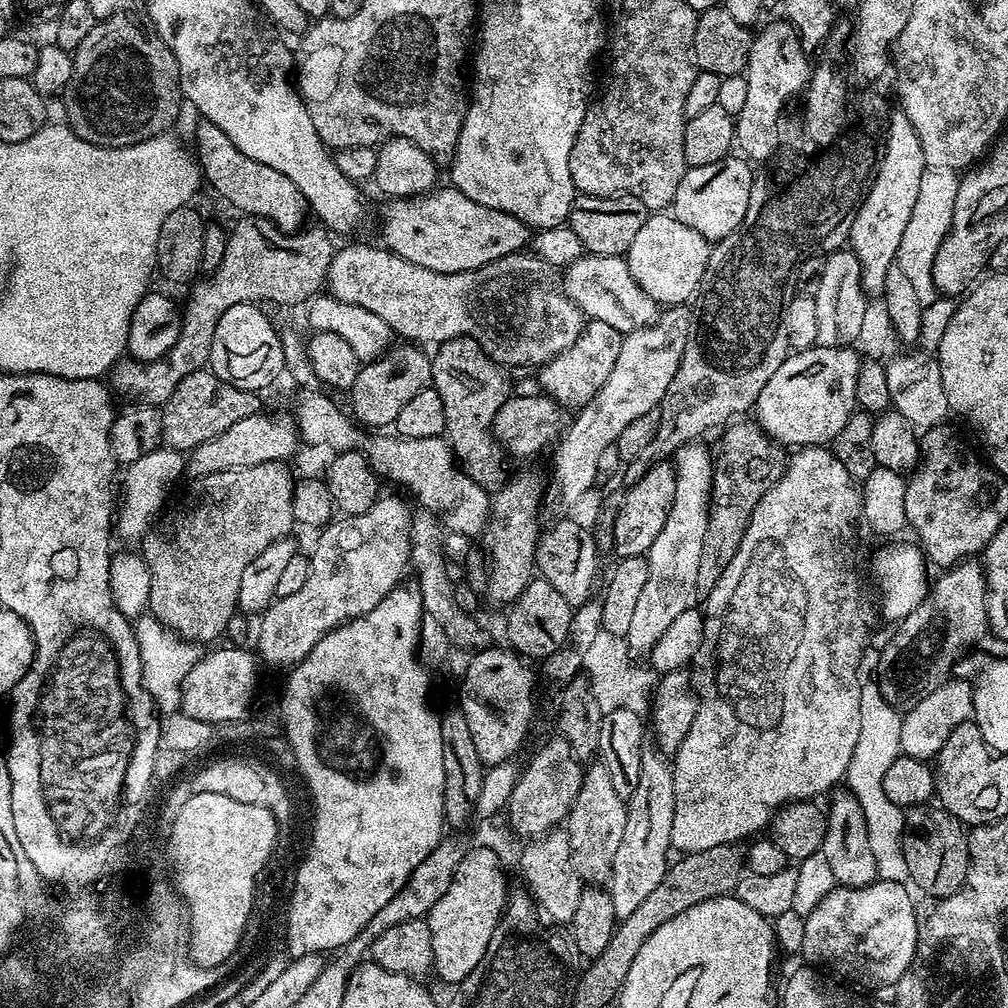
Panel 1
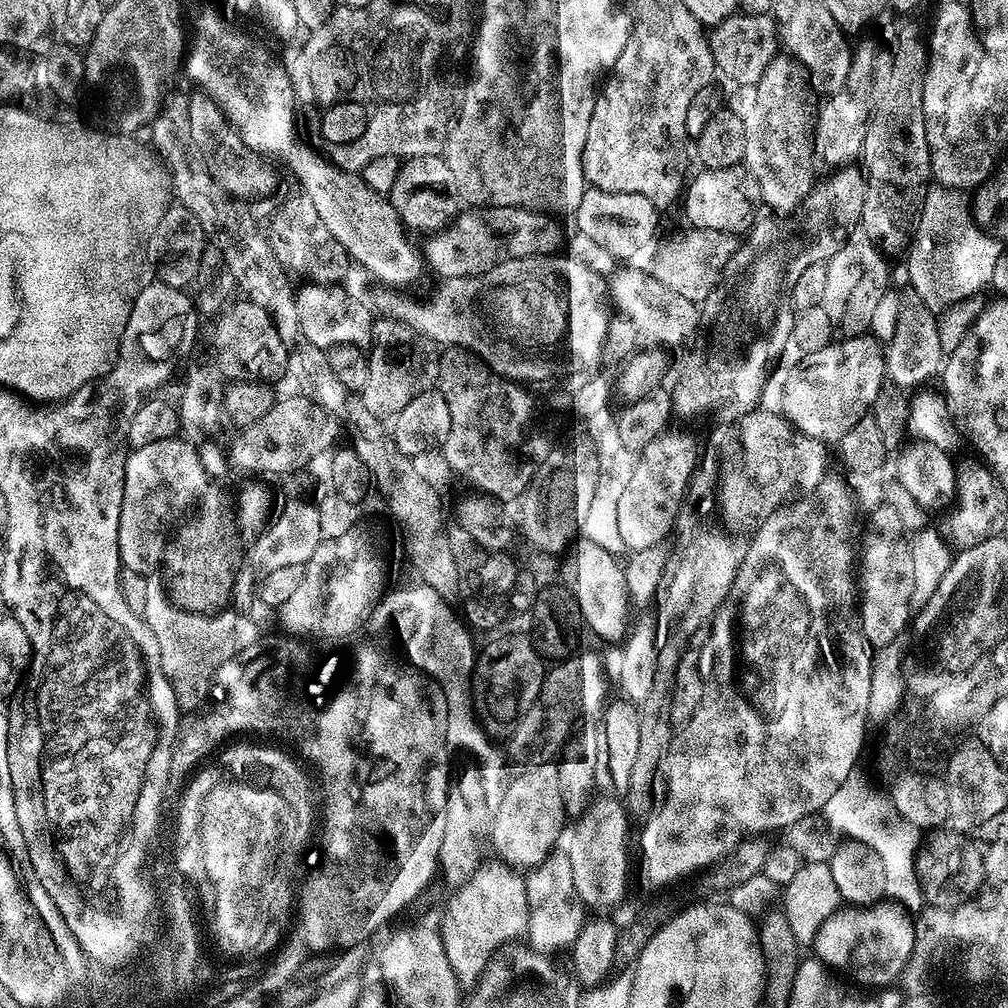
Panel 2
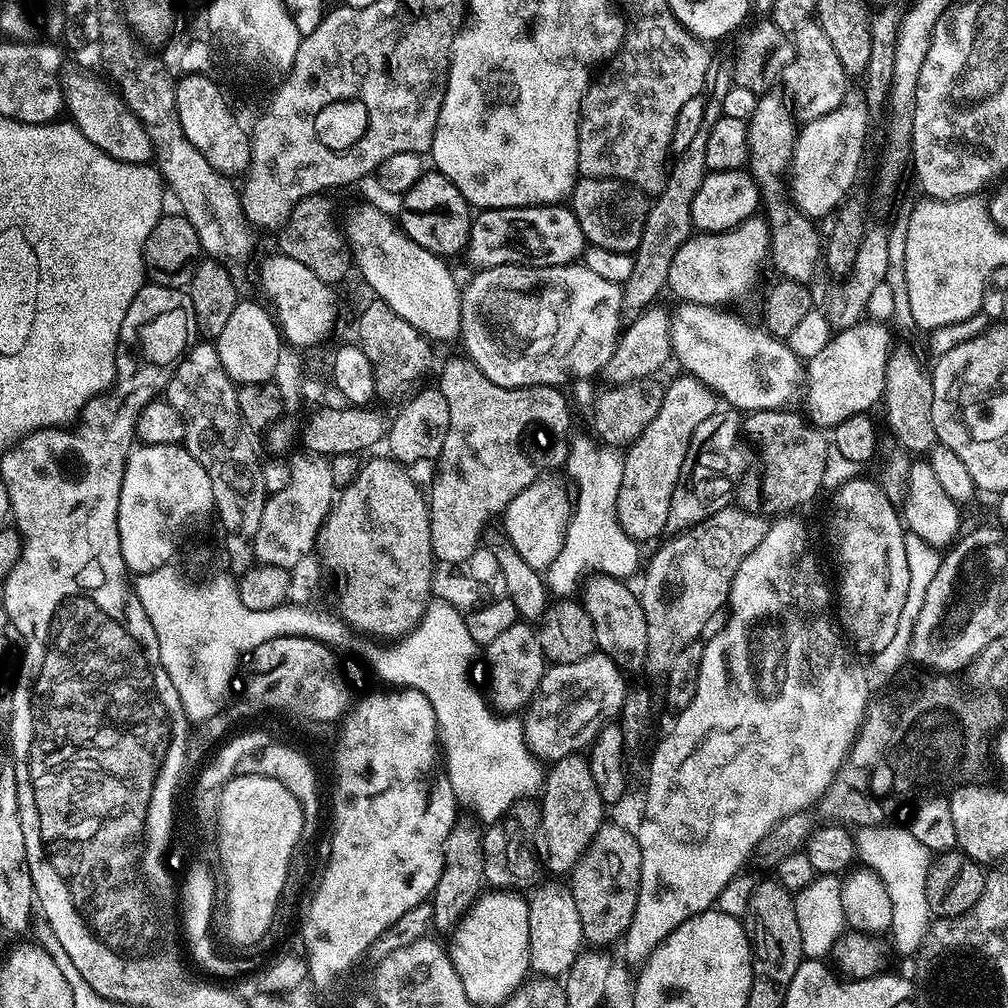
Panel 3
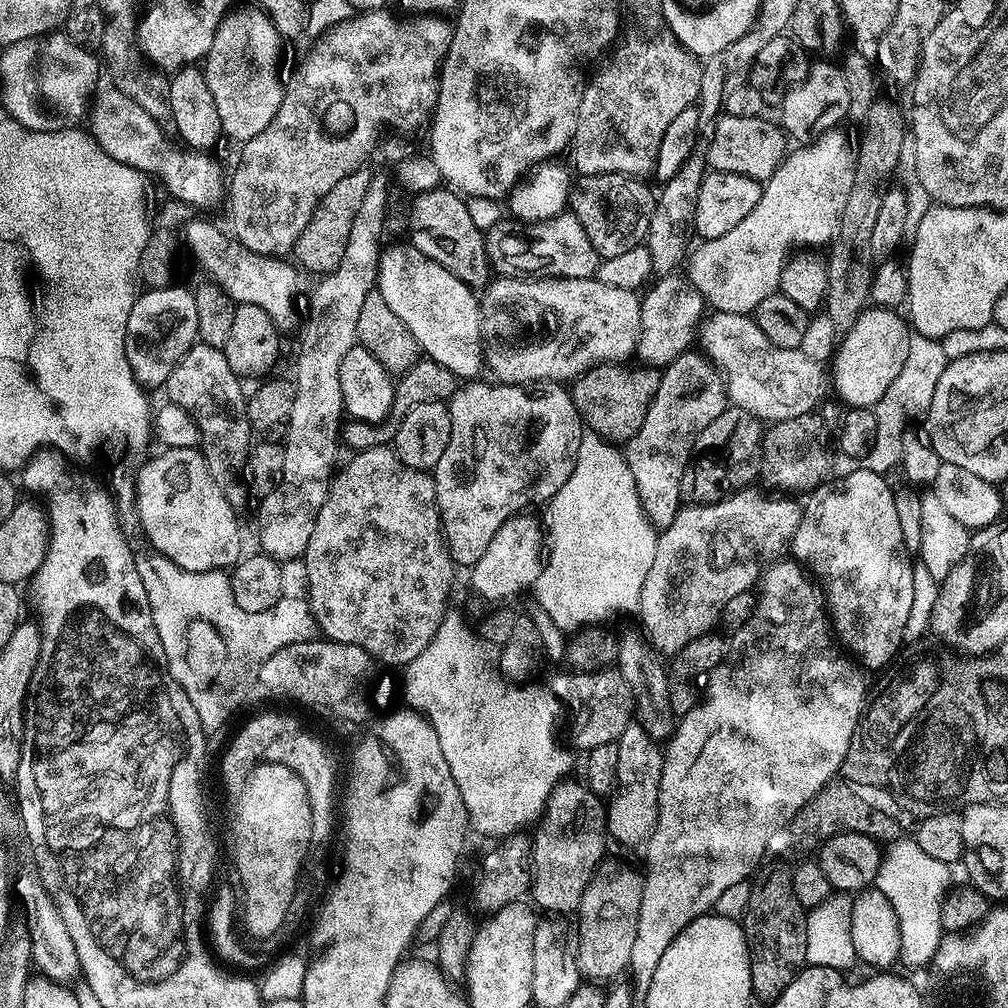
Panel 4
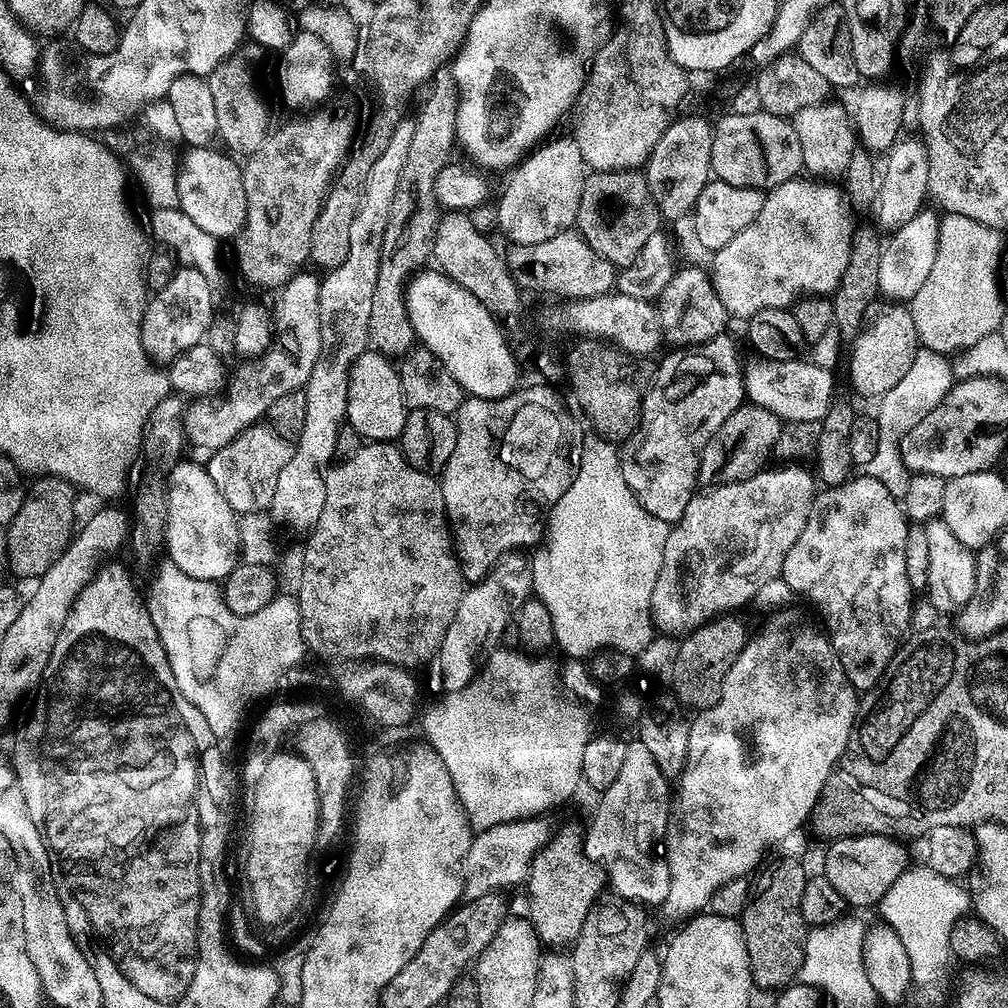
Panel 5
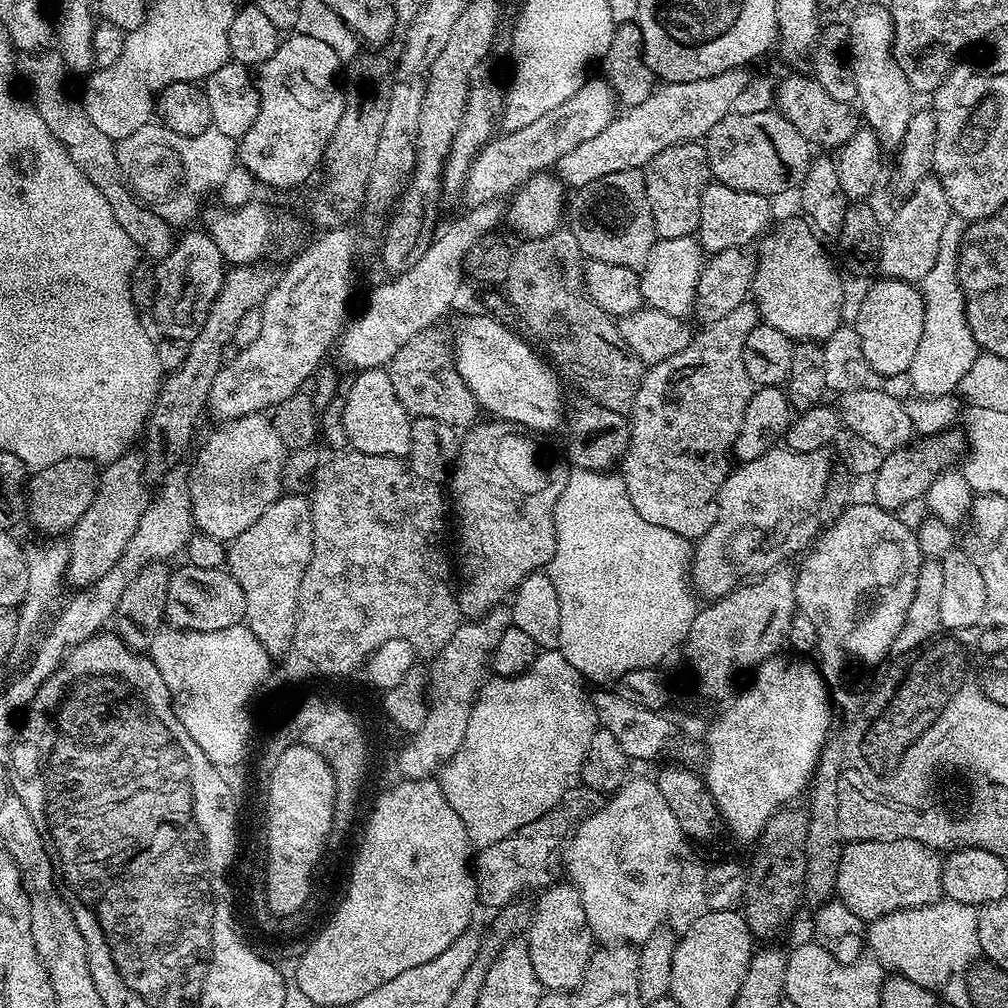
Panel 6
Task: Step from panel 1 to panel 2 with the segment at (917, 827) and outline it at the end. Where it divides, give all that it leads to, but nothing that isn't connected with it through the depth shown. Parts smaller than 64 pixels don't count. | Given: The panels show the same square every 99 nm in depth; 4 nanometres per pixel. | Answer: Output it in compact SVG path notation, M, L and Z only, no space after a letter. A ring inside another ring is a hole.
M951 830L936 832L925 839L916 854L916 877L924 895L924 903L930 909L940 908L941 913L951 912L972 900L984 886L984 857L981 845Z

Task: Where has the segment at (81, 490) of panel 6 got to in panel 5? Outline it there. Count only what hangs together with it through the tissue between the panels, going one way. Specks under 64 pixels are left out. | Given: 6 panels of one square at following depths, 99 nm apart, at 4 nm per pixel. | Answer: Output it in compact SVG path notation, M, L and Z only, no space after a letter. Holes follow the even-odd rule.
M40 474L36 480L27 485L22 510L14 514L12 521L6 525L8 538L8 562L7 567L12 568L16 576L32 576L39 578L54 566L54 562L66 550L66 546L72 541L76 520L76 492L77 489L69 480L63 480L60 476Z

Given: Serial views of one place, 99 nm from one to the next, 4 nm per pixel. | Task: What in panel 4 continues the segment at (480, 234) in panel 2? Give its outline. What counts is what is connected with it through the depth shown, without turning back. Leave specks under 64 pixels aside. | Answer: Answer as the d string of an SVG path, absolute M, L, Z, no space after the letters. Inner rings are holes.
M565 210L556 217L551 217L541 223L529 223L525 226L520 222L512 224L496 224L487 229L484 245L488 251L488 262L493 269L497 268L500 276L518 276L521 278L562 278L589 279L595 277L596 267L600 265L601 256L596 253L594 246L590 246L590 238L586 238L586 230L582 230L582 222L573 216L571 211Z

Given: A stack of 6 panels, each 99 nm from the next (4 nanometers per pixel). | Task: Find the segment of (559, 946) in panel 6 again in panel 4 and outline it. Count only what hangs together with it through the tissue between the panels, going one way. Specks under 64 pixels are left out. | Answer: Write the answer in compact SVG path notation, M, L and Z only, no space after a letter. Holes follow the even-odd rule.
M568 778L555 788L544 807L544 815L535 825L536 837L533 835L530 840L530 900L544 914L575 913L582 902L582 894L592 881L592 875L605 859L605 809L601 797L583 783L580 784Z

